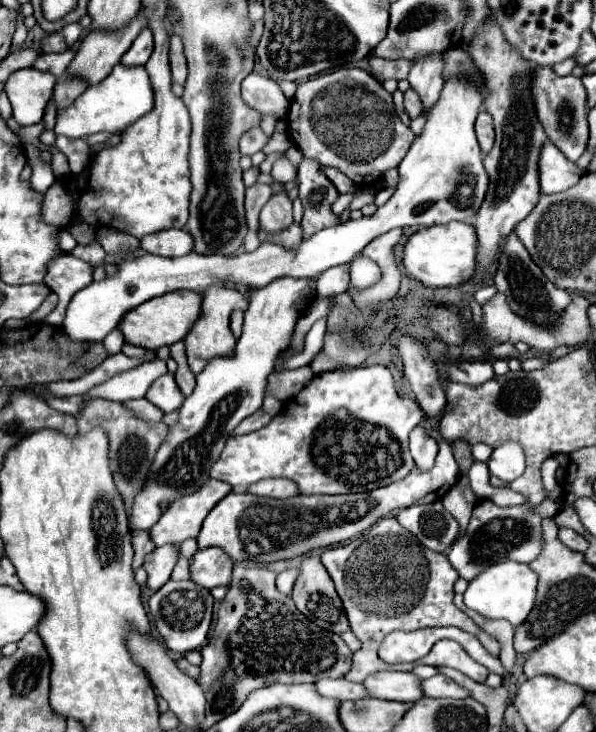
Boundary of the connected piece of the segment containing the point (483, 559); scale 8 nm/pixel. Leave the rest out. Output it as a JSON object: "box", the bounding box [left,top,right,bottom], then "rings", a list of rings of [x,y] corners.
{"box":[447,500,541,580],"rings":[[[483,500],[475,506],[465,534],[451,546],[447,558],[461,578],[473,580],[489,564],[495,564],[501,558],[509,558],[515,562],[531,562],[539,556],[541,548],[541,518],[533,512],[531,504],[501,508],[489,500]]]}

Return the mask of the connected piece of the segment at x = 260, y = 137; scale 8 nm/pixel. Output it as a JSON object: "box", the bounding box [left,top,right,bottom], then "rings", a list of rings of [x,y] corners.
{"box":[241,126,269,156],"rings":[[[257,126],[257,128],[251,128],[243,138],[241,138],[241,154],[247,154],[247,156],[253,156],[255,152],[263,150],[263,146],[269,142],[269,138],[263,134],[263,130]]]}

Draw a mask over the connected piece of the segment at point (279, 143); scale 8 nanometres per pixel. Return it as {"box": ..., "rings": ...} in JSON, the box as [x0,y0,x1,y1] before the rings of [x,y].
{"box":[265,132,291,154],"rings":[[[277,132],[277,136],[273,136],[271,138],[271,142],[265,146],[265,154],[271,154],[271,152],[285,152],[287,148],[291,146],[291,138],[287,136],[287,134],[279,134]]]}

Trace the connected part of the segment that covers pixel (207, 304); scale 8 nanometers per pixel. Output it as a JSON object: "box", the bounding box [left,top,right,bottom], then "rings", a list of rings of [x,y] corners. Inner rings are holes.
{"box":[185,284,247,374],"rings":[[[215,284],[201,294],[203,294],[203,316],[195,322],[195,326],[191,328],[191,332],[185,338],[189,366],[195,374],[199,374],[211,358],[217,358],[217,356],[227,358],[233,354],[237,340],[233,338],[233,334],[229,330],[229,316],[233,310],[247,306],[247,300],[241,296],[241,292],[235,288],[229,288],[225,284]]]}

